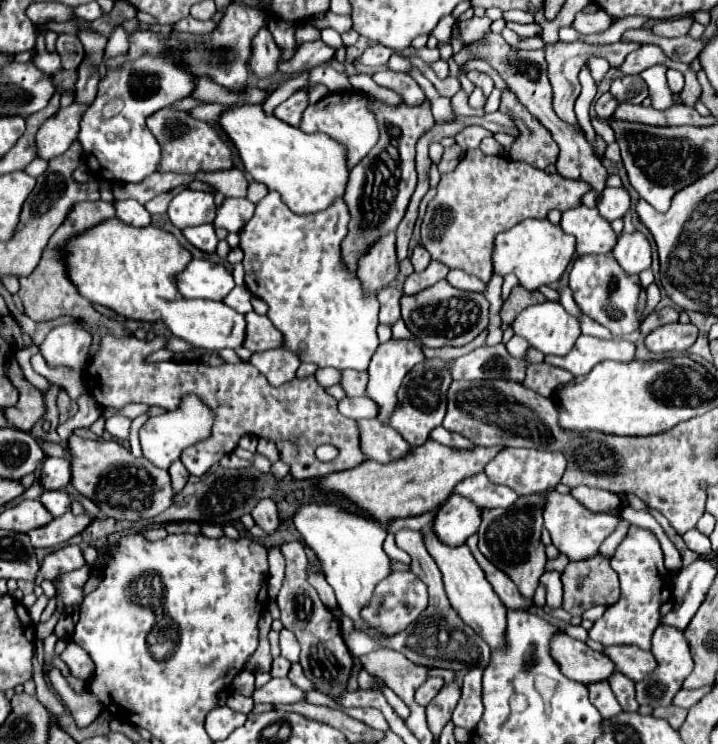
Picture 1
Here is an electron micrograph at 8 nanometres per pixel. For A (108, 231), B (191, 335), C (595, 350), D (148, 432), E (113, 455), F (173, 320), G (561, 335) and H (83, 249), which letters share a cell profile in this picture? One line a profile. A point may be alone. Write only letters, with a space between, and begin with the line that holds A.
A H
B F
C
D
E
G

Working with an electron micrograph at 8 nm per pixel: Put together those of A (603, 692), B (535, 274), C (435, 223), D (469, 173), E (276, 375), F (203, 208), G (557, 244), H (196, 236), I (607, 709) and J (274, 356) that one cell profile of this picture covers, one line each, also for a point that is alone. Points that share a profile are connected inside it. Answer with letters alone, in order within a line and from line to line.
A I
B G
C D
E J
F
H

